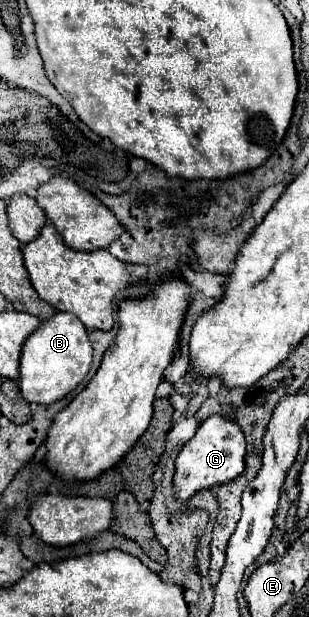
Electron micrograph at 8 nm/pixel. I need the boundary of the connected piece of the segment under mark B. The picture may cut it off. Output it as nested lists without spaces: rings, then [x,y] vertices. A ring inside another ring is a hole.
[[[58,311],[48,321],[40,323],[40,327],[30,335],[30,339],[24,341],[20,353],[20,377],[18,377],[22,397],[28,403],[50,405],[78,387],[78,383],[88,373],[90,363],[92,363],[92,347],[86,327],[80,323],[76,315]]]

